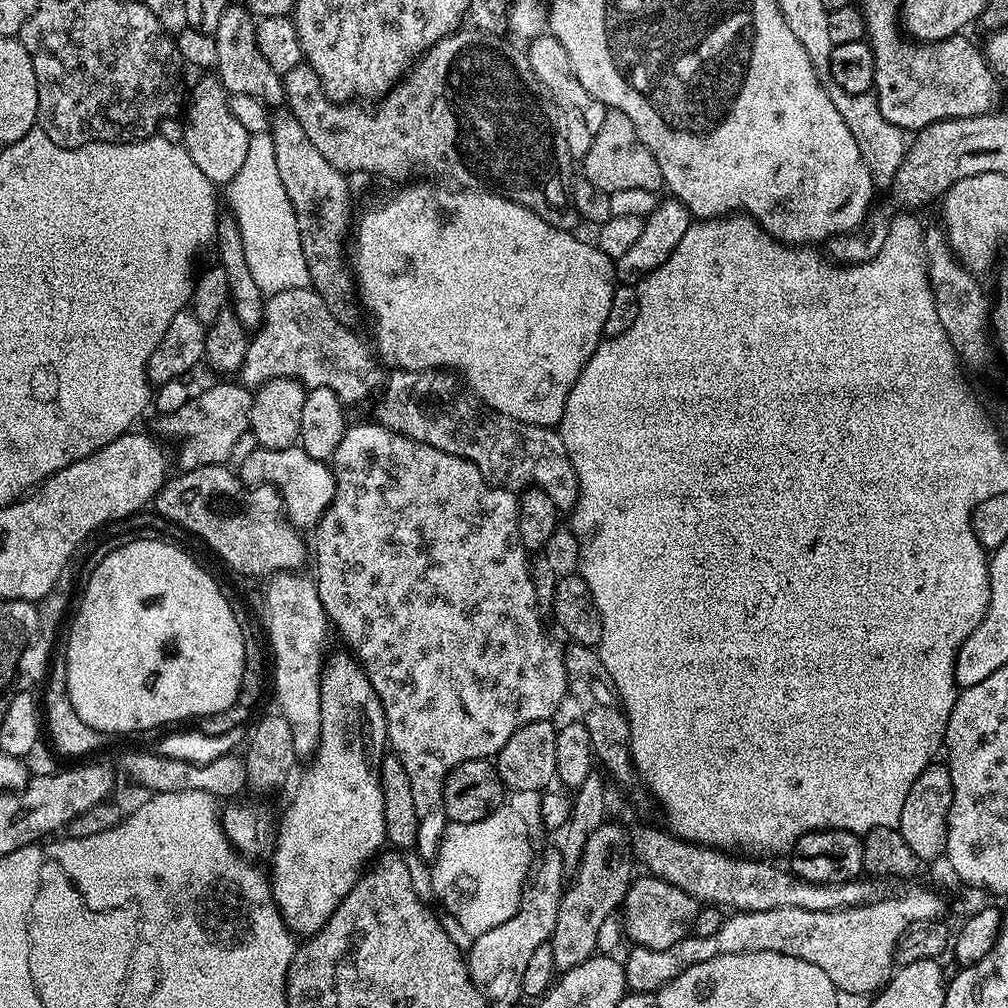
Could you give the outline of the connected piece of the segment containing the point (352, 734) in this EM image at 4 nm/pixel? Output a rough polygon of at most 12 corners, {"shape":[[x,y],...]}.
{"shape":[[351,651],[321,671],[320,743],[270,852],[315,936],[386,844],[384,707]]}

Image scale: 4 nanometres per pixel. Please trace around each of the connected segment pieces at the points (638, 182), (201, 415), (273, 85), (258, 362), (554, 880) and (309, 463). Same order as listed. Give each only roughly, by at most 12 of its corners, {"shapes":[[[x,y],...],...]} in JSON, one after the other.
{"shapes":[[[609,110],[583,179],[609,194],[664,188],[626,114]],[[216,384],[159,417],[181,469],[227,465],[250,431],[253,393]],[[243,3],[222,10],[214,72],[226,93],[286,104]],[[311,286],[273,292],[239,379],[292,377],[352,406],[370,348]],[[561,854],[528,870],[514,918],[466,952],[489,1001],[521,999],[526,962],[549,943],[564,891]],[[298,446],[257,447],[238,475],[269,484],[289,522],[315,529],[334,498],[331,467]]]}

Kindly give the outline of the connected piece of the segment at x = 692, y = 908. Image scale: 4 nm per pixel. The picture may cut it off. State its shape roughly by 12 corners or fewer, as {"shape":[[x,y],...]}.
{"shape":[[647,874],[622,903],[633,945],[666,950],[686,939],[693,896]]}

